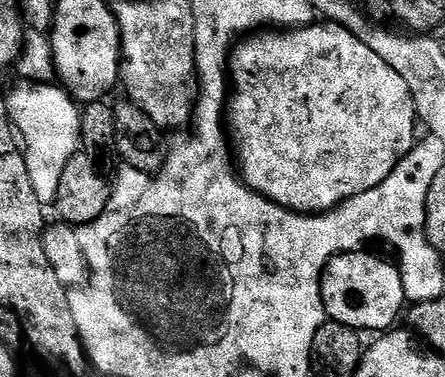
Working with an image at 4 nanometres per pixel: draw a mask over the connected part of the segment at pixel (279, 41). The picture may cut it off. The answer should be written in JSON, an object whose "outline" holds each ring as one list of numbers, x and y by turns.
{"outline":[[328,21,323,25,325,27,313,25,295,29,264,29,241,38,230,55,230,111,232,107,230,135,234,140,235,154,238,156,239,174,251,191,258,192,270,202,282,205,286,209,299,211,302,215,319,215,322,211,332,211,347,199,382,185,382,181,386,181,386,177,394,173,397,165,418,142,418,134,416,135,418,116,414,97,410,93,410,85,406,85,406,81,402,81,402,77,394,73,394,69,390,69,390,65,386,65,386,61,382,61,382,57,378,57,378,53,374,53,374,49,370,49,370,45,366,45,354,33,350,33,339,23]]}

